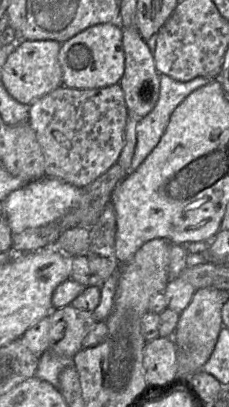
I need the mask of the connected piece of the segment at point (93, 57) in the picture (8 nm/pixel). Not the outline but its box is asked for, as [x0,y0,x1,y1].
[61,22,125,89]

